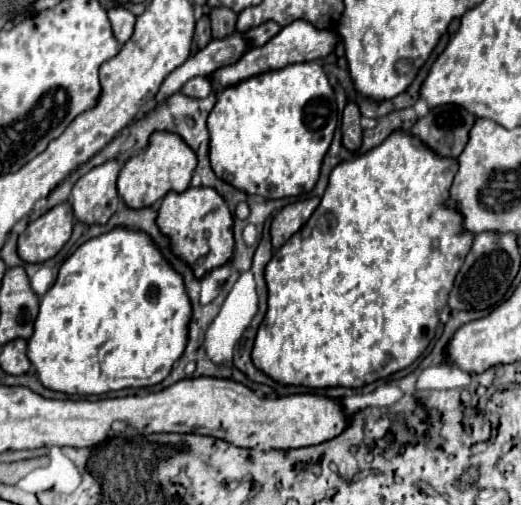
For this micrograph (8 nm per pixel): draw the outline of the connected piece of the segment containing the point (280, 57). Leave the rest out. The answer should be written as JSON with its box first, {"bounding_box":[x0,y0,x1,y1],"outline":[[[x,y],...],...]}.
{"bounding_box":[211,20,341,86],"outline":[[[295,20],[289,26],[285,26],[277,36],[273,36],[267,44],[251,48],[249,52],[243,54],[243,58],[239,62],[229,64],[227,68],[219,68],[219,72],[213,72],[211,78],[217,80],[221,86],[227,86],[227,84],[237,84],[241,80],[247,80],[247,78],[251,78],[255,74],[261,74],[261,72],[267,72],[267,70],[285,68],[287,64],[319,60],[319,58],[329,56],[335,50],[339,40],[341,40],[341,36],[333,30],[319,30],[307,20]]]}

